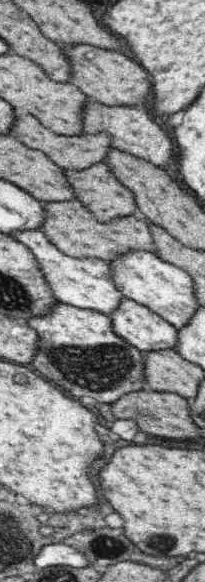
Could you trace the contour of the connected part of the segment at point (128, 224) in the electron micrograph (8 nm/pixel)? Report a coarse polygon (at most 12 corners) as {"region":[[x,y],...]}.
{"region":[[78,199],[42,202],[41,232],[70,257],[155,253],[140,216],[101,223]]}

